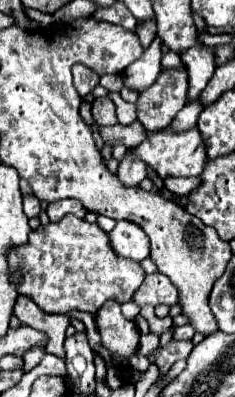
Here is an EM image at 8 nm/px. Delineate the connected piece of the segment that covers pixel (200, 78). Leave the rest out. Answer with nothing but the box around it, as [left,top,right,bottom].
[180,46,214,102]

